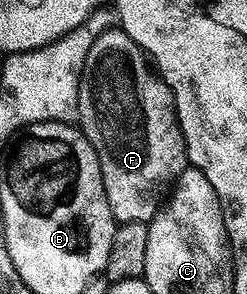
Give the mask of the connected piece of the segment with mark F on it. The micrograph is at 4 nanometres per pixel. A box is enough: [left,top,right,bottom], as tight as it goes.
[78,26,188,224]

